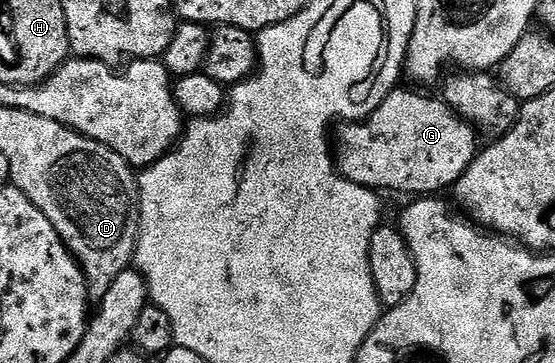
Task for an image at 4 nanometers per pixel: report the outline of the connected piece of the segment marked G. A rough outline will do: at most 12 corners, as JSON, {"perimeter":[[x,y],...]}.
{"perimeter":[[393,89],[333,132],[352,183],[429,196],[479,153],[440,97]]}

